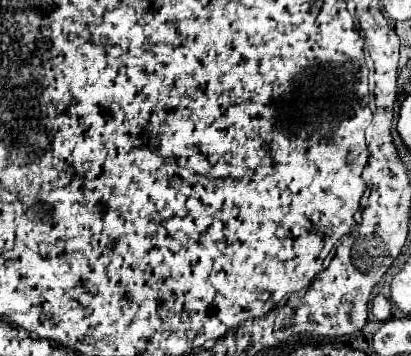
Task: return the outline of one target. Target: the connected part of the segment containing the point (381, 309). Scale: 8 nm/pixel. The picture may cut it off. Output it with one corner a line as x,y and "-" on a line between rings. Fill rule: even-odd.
377,295
373,299
373,315
379,319
379,321
387,321
391,317
391,303
383,297
383,295

